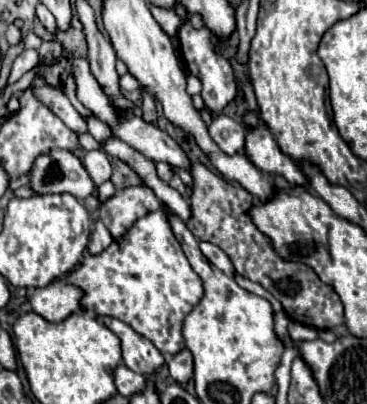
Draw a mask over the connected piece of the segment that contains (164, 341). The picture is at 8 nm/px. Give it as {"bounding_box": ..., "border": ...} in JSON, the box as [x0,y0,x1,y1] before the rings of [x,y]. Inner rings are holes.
{"bounding_box":[66,209,204,355],"border":[[[164,209],[138,219],[102,253],[86,253],[82,263],[66,275],[66,281],[82,291],[80,305],[84,309],[94,311],[98,317],[110,315],[128,323],[164,355],[176,355],[184,349],[182,321],[204,295],[202,279],[190,267],[176,237],[172,237]]]}

